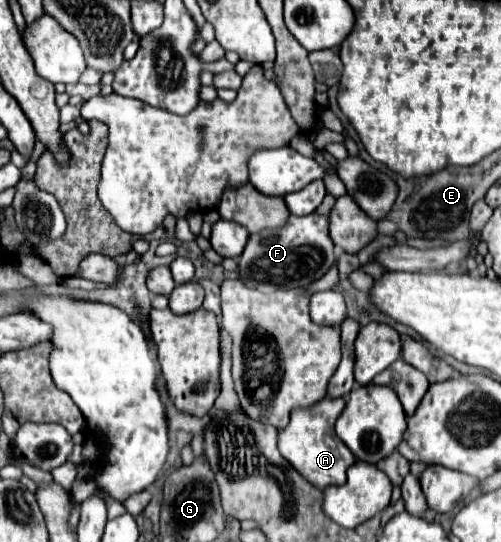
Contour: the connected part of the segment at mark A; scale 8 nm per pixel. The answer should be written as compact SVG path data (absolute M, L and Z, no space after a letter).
M321 399L307 409L295 409L289 425L279 433L281 455L305 477L311 485L325 489L345 483L345 471L355 463L355 455L335 435L335 421L345 407L345 399Z

